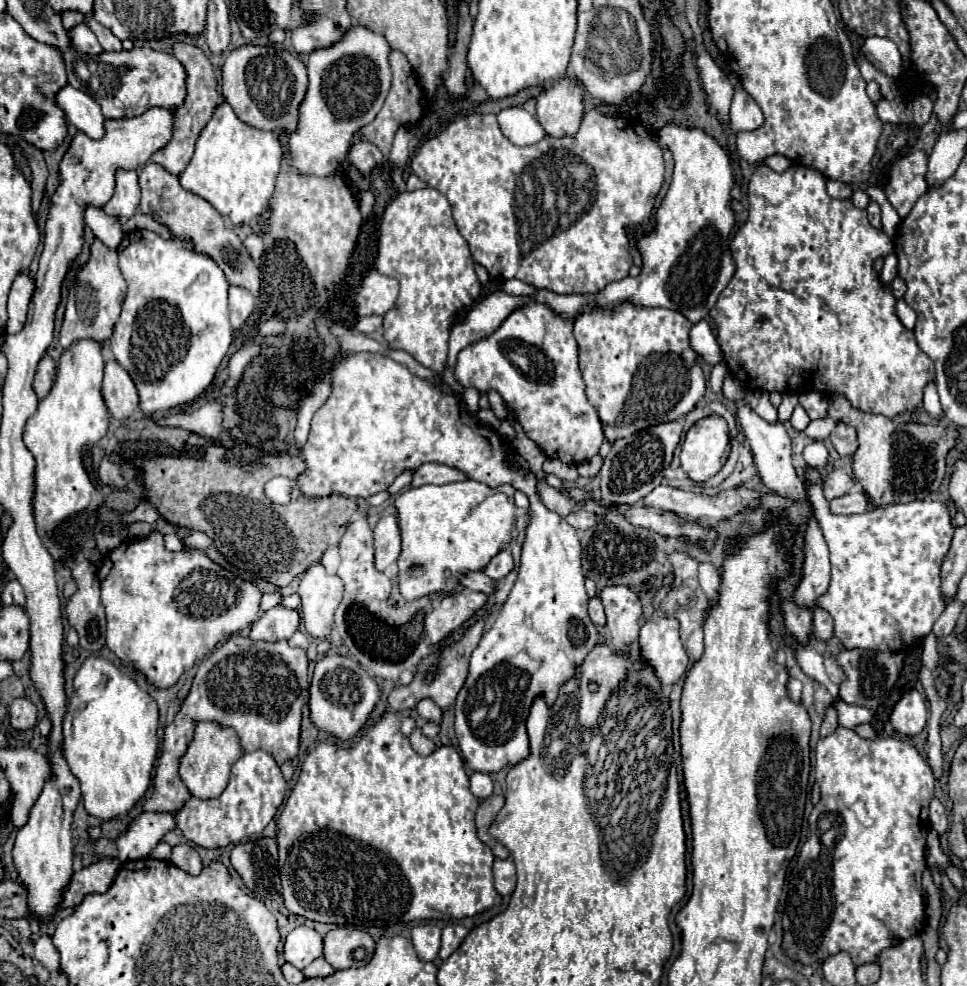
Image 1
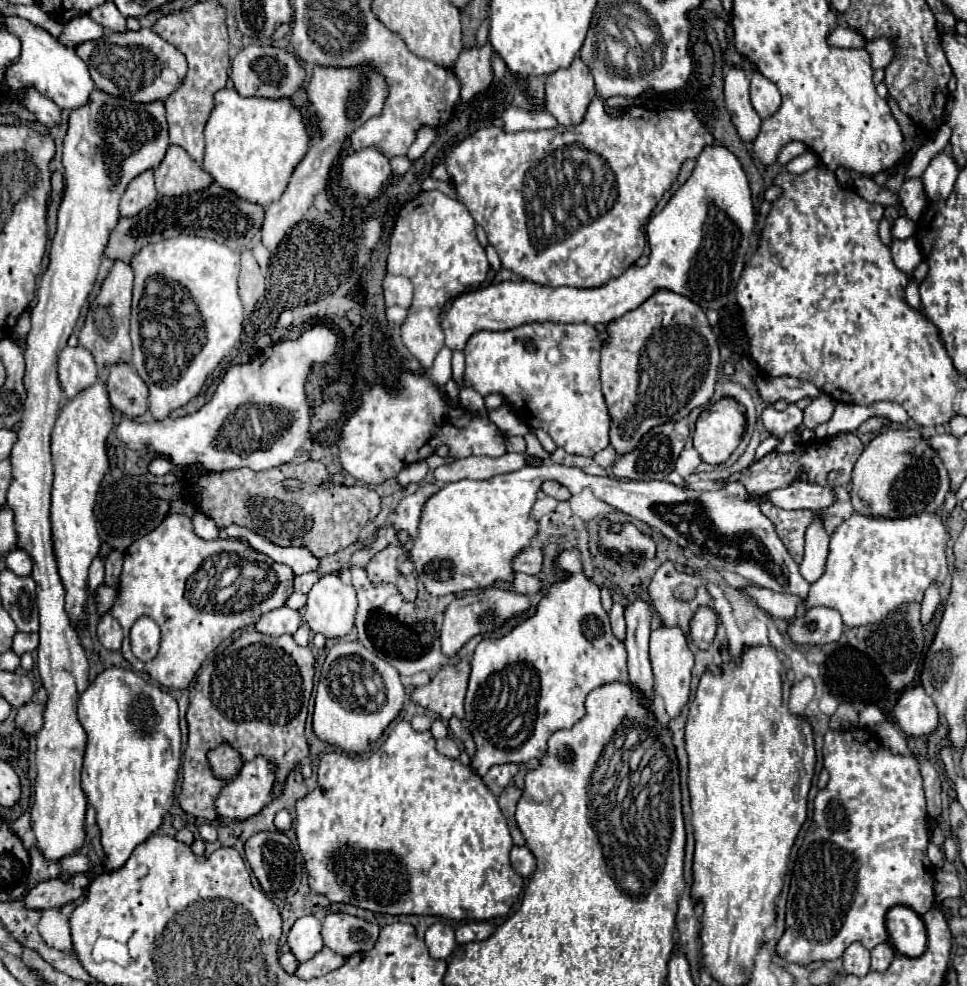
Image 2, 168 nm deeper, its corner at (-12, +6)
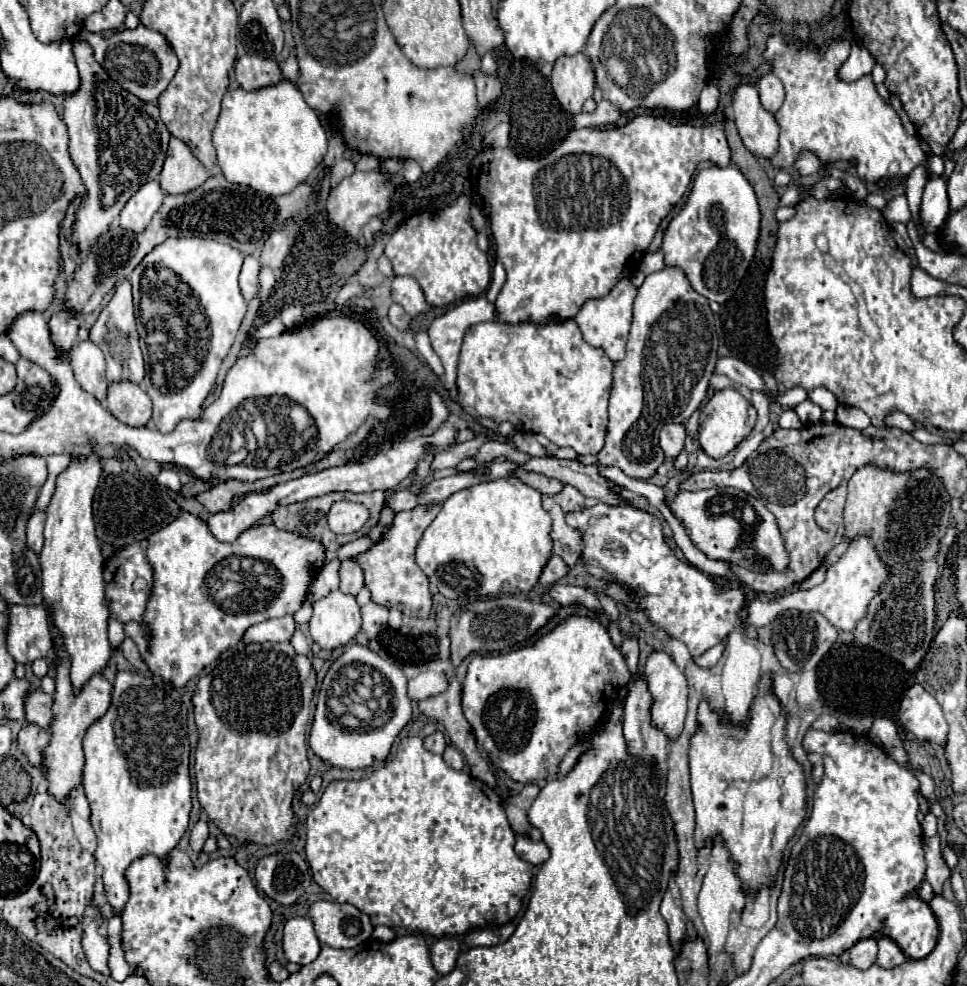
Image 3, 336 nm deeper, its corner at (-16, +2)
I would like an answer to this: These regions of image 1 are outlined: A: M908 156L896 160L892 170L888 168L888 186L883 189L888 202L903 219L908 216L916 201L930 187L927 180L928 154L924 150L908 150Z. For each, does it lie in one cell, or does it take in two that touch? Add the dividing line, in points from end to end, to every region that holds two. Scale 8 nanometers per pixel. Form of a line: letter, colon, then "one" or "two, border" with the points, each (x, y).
A: one

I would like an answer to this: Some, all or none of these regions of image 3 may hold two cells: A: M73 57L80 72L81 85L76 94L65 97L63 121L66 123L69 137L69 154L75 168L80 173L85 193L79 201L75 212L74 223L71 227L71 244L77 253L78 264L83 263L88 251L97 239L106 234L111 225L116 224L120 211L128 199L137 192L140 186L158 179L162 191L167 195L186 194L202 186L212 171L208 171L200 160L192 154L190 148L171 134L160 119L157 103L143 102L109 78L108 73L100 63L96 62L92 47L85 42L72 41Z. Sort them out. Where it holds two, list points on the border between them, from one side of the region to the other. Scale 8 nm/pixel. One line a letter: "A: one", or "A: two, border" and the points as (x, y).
A: two, border (171, 137), (162, 167), (156, 176), (157, 178)

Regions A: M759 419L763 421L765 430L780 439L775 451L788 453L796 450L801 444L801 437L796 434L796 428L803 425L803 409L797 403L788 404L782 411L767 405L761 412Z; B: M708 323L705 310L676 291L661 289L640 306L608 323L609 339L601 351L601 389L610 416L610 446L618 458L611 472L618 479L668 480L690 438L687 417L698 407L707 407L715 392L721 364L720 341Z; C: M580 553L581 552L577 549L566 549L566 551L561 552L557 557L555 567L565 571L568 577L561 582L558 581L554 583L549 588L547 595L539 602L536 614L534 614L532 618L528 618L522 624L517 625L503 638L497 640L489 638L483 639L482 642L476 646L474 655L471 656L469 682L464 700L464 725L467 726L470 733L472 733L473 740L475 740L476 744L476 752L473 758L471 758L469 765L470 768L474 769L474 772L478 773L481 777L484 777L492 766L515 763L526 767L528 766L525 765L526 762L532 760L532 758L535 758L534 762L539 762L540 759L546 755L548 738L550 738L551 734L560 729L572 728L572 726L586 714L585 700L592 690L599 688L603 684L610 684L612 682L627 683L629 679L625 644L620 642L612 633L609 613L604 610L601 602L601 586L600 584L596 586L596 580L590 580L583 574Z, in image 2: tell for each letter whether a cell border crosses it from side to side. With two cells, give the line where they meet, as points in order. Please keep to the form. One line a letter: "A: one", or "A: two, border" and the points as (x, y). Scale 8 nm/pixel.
A: one
B: two, border (686, 419), (667, 421), (652, 427), (631, 451), (623, 453), (618, 457)
C: one

